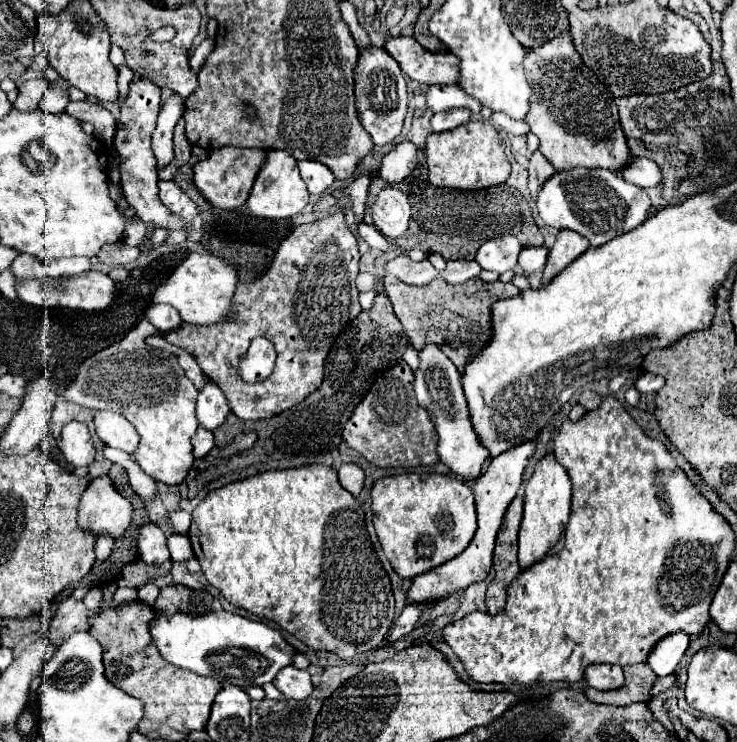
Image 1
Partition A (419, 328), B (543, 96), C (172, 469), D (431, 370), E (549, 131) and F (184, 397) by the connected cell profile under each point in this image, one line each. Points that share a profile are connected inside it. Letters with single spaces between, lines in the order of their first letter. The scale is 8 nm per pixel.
A
B E
C F
D

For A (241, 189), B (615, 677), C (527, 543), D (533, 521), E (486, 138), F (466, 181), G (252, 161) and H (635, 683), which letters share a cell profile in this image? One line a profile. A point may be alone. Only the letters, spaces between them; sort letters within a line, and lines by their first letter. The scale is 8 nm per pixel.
A G
B
C D
E F
H

